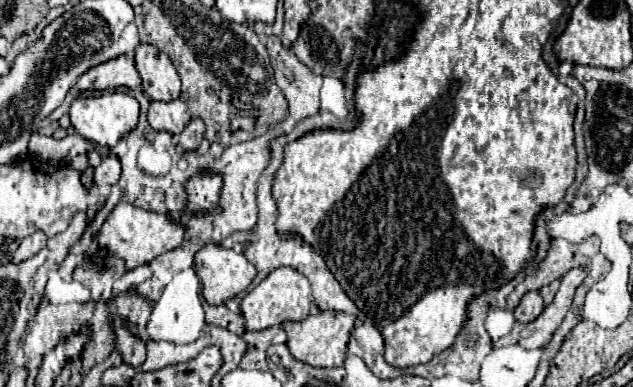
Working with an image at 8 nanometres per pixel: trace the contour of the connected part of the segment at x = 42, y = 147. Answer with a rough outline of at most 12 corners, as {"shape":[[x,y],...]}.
{"shape":[[32,135],[28,149],[38,159],[56,165],[68,163],[78,153],[108,147],[86,141],[80,135],[64,139]]}

